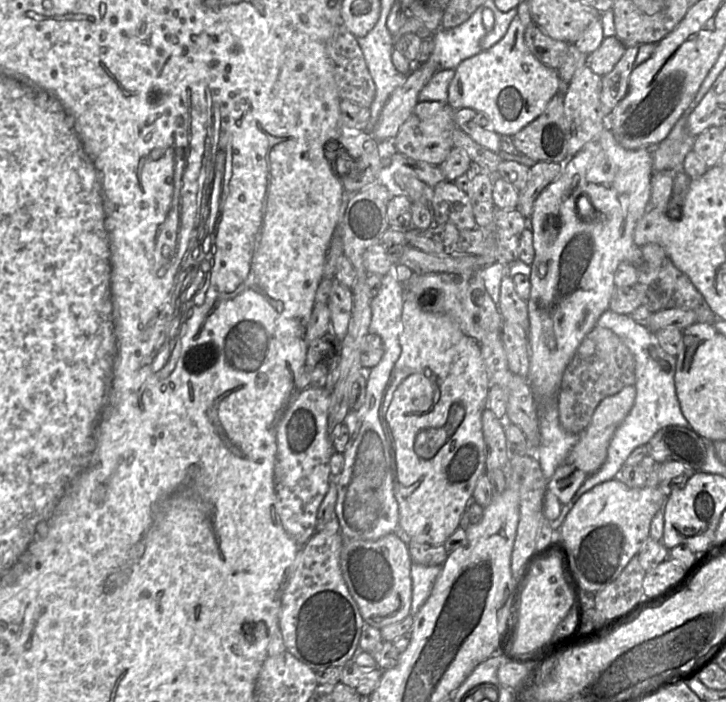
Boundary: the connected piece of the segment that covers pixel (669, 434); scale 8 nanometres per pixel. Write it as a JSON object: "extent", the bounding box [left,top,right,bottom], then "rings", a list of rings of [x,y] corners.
{"extent":[646,425,706,471],"rings":[[[671,425],[659,430],[646,444],[656,463],[677,461],[699,471],[706,457],[703,439],[691,428]]]}

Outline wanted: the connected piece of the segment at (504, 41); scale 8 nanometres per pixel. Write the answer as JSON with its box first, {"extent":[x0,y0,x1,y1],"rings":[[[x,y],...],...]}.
{"extent":[447,15,560,136],"rings":[[[517,15],[511,21],[501,40],[488,49],[463,60],[456,68],[448,87],[447,103],[454,109],[471,108],[478,114],[478,123],[499,135],[513,136],[536,119],[551,98],[559,91],[560,78],[557,70],[540,62],[527,48],[524,41],[526,27]]]}

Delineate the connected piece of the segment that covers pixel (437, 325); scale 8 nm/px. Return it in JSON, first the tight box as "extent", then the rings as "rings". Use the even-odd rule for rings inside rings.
{"extent":[379,296,489,546],"rings":[[[405,296],[401,320],[402,331],[399,338],[401,354],[394,365],[390,380],[383,393],[379,416],[392,461],[393,490],[399,507],[399,528],[409,540],[439,546],[443,545],[460,526],[461,516],[472,501],[475,485],[479,477],[485,473],[486,445],[482,429],[482,413],[488,407],[489,381],[479,343],[466,335],[451,318],[444,314],[426,311],[413,298]]]}

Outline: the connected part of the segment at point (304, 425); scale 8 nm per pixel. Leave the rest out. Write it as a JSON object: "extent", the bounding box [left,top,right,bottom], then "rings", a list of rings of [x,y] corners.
{"extent":[274,385,335,547],"rings":[[[310,385],[298,391],[277,428],[274,464],[276,510],[282,526],[303,547],[316,532],[318,508],[328,491],[330,457],[335,451],[328,433],[331,391]]]}

